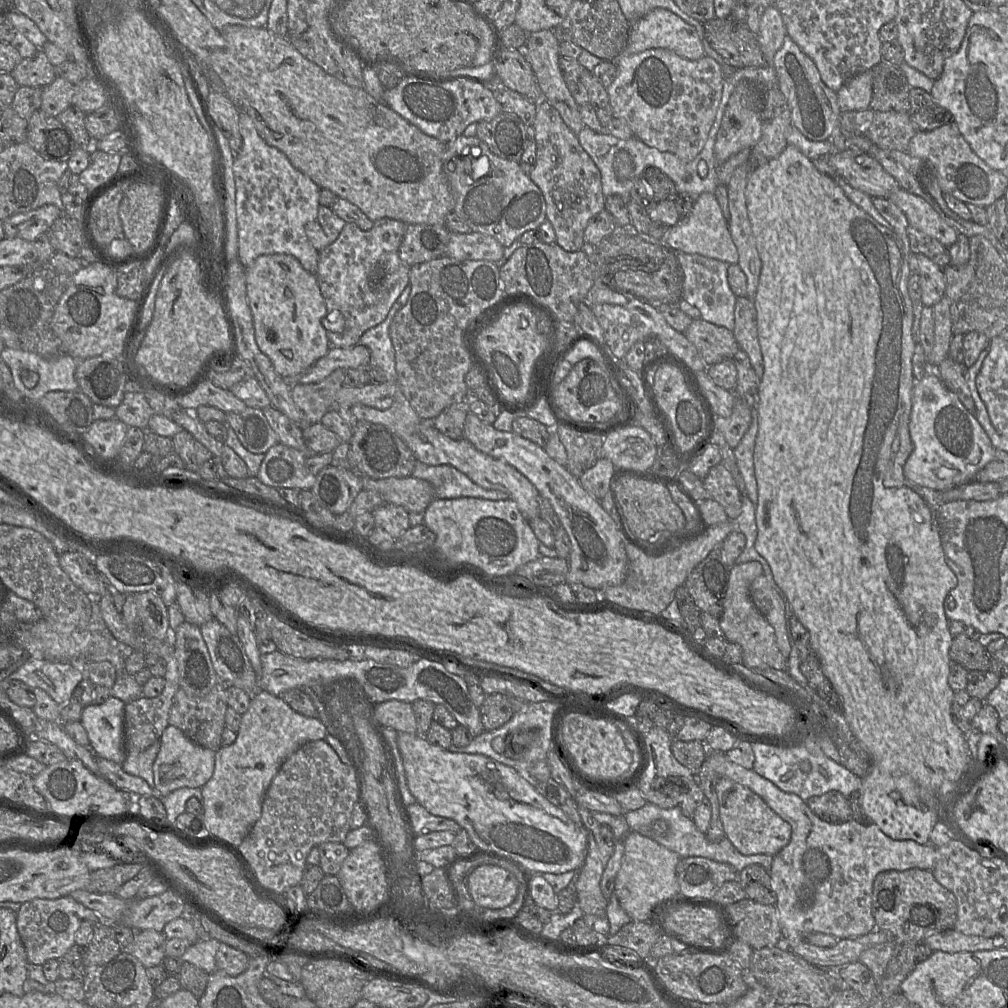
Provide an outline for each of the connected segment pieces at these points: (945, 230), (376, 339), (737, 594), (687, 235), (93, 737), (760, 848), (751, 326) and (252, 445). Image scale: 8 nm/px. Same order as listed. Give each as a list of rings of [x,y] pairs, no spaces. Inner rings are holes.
[[[899,188],[892,192],[887,199],[902,210],[910,226],[938,240],[947,248],[957,241],[958,231],[949,226],[921,197]]]
[[[408,283],[392,305],[386,319],[367,330],[359,340],[359,344],[366,346],[370,351],[369,366],[381,368],[387,374],[387,382],[397,380],[395,350],[390,337],[390,325],[396,313],[406,304],[410,293],[411,285]]]
[[[757,561],[735,564],[730,568],[720,627],[724,633],[724,638],[728,642],[737,643],[742,647],[742,664],[747,668],[787,670],[788,659],[783,656],[778,648],[774,628],[758,611],[750,598],[750,584],[756,577],[762,574],[764,574],[762,565]]]
[[[704,192],[696,198],[690,213],[670,228],[664,243],[674,251],[700,254],[728,264],[738,264],[737,247],[731,237],[728,222],[723,216],[717,198],[713,193]]]
[[[110,696],[102,704],[93,703],[84,707],[80,720],[95,756],[121,765],[127,756],[124,737],[125,705],[122,700]]]
[[[720,778],[716,785],[716,792],[725,835],[742,855],[775,856],[789,843],[792,834],[790,824],[748,787],[728,778]]]
[[[736,297],[733,334],[740,349],[747,353],[757,377],[761,379],[764,366],[758,340],[757,311],[753,299]]]
[[[247,407],[240,413],[225,413],[230,426],[245,449],[253,454],[265,454],[279,442],[262,409]]]

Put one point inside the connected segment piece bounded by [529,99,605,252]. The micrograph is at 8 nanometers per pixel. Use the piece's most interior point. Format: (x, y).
(569, 180)

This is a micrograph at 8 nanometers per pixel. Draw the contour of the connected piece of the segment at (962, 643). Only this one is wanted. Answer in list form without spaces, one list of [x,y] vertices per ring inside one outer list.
[[[964,635],[955,637],[949,651],[952,662],[958,663],[968,671],[991,671],[991,655],[977,640]]]

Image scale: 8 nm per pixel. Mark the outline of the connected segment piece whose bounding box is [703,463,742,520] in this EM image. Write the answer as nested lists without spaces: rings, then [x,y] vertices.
[[[722,464],[712,467],[703,479],[711,499],[725,510],[729,520],[737,520],[742,513],[742,494],[730,471]]]

